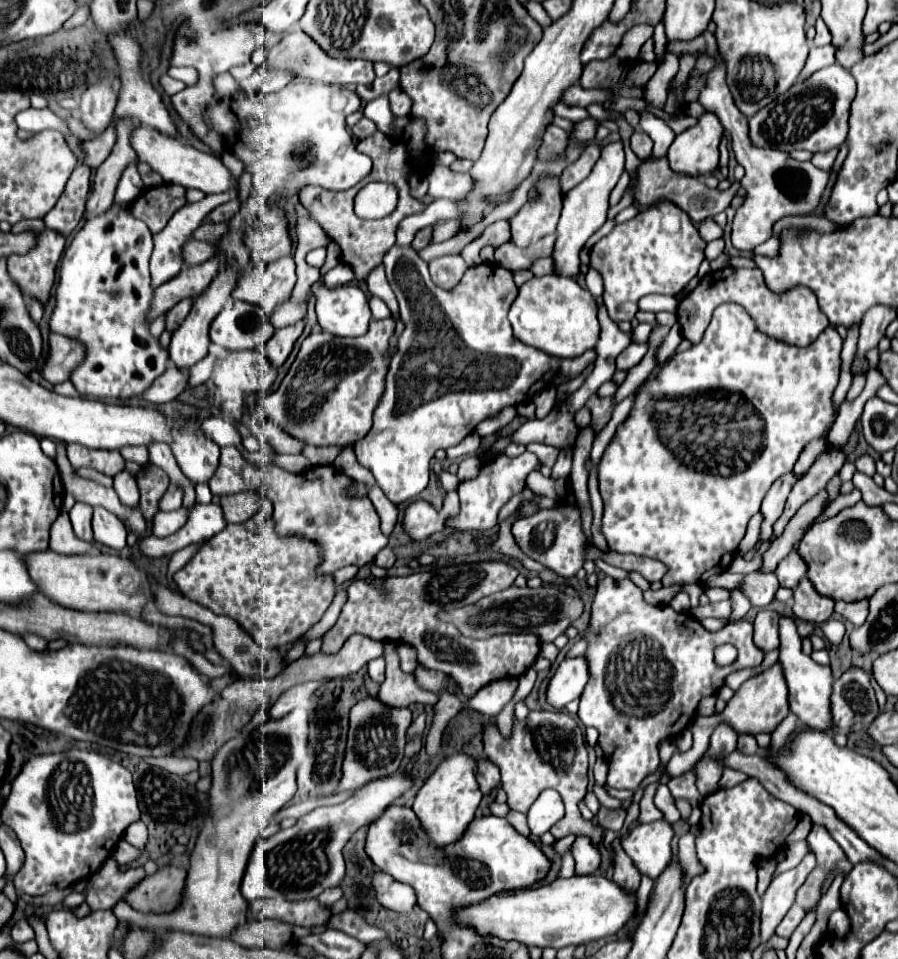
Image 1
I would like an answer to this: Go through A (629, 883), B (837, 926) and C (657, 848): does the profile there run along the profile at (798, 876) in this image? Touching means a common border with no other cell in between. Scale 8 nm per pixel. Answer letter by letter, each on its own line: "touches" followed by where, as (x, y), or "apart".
A: apart
B: apart
C: apart

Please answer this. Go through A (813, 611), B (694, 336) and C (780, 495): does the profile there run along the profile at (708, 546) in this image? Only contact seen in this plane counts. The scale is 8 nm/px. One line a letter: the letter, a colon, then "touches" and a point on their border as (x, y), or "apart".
A: apart
B: touches (756, 327)
C: touches (770, 488)

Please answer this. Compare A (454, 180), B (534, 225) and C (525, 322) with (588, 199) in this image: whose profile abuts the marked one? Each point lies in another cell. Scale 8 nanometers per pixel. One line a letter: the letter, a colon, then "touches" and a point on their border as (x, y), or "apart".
A: apart
B: touches (560, 214)
C: touches (562, 275)

